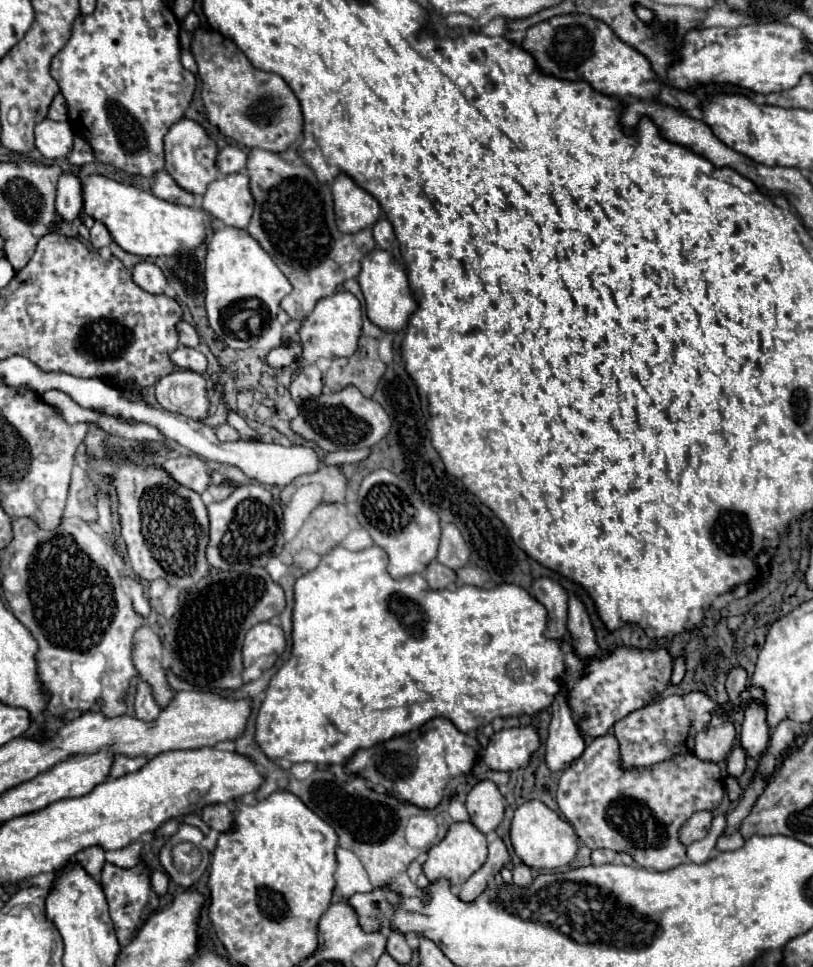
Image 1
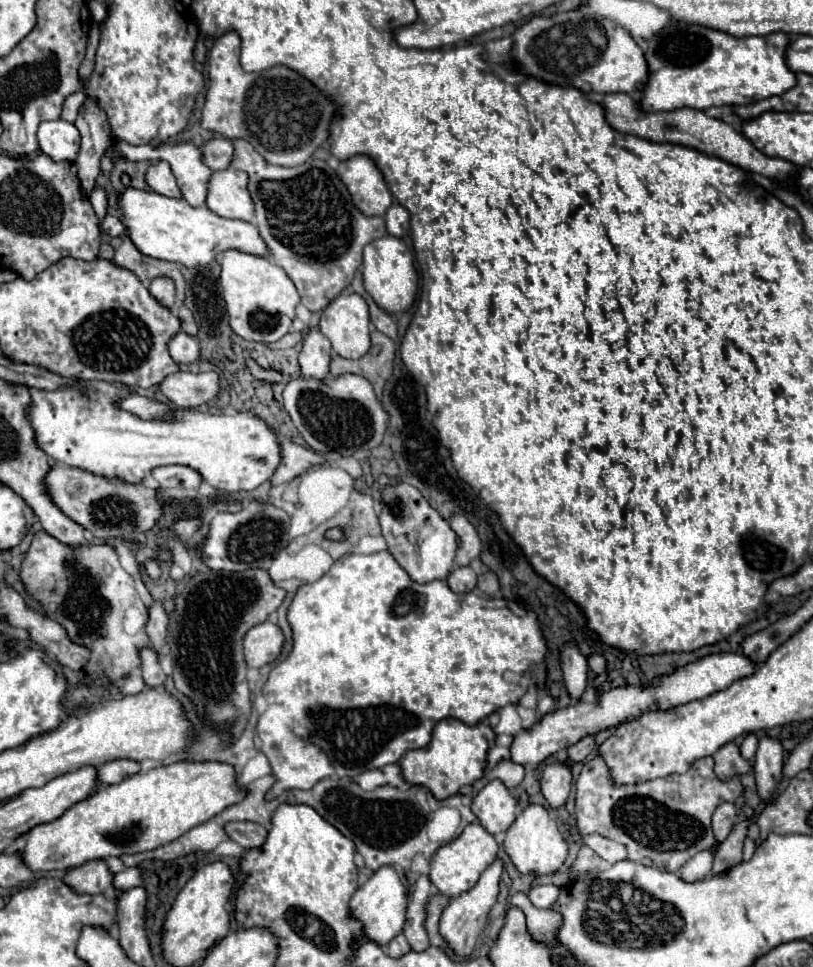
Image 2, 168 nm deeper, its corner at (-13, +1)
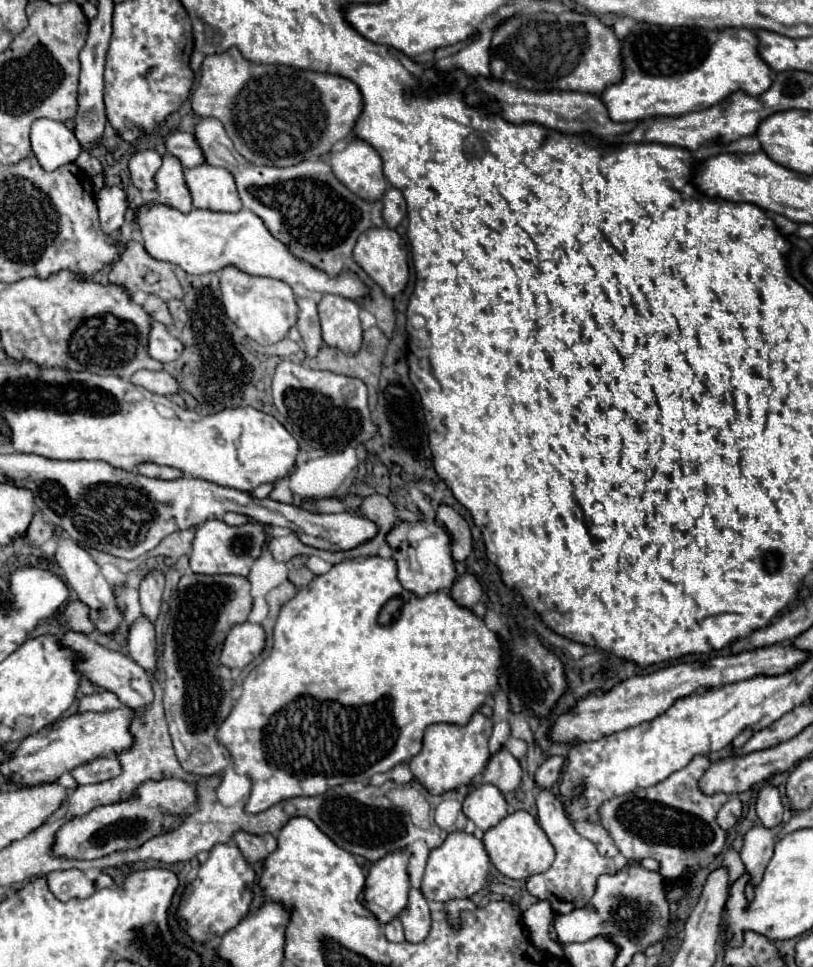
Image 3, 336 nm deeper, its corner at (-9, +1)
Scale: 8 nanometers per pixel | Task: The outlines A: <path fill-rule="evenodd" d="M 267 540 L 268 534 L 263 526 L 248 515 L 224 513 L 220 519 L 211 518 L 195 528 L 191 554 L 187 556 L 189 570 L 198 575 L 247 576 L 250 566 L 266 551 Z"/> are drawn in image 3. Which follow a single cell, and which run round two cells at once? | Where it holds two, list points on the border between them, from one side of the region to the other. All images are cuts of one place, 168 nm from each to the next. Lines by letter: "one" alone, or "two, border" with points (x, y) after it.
A: two, border (219, 519), (234, 526), (253, 521)

